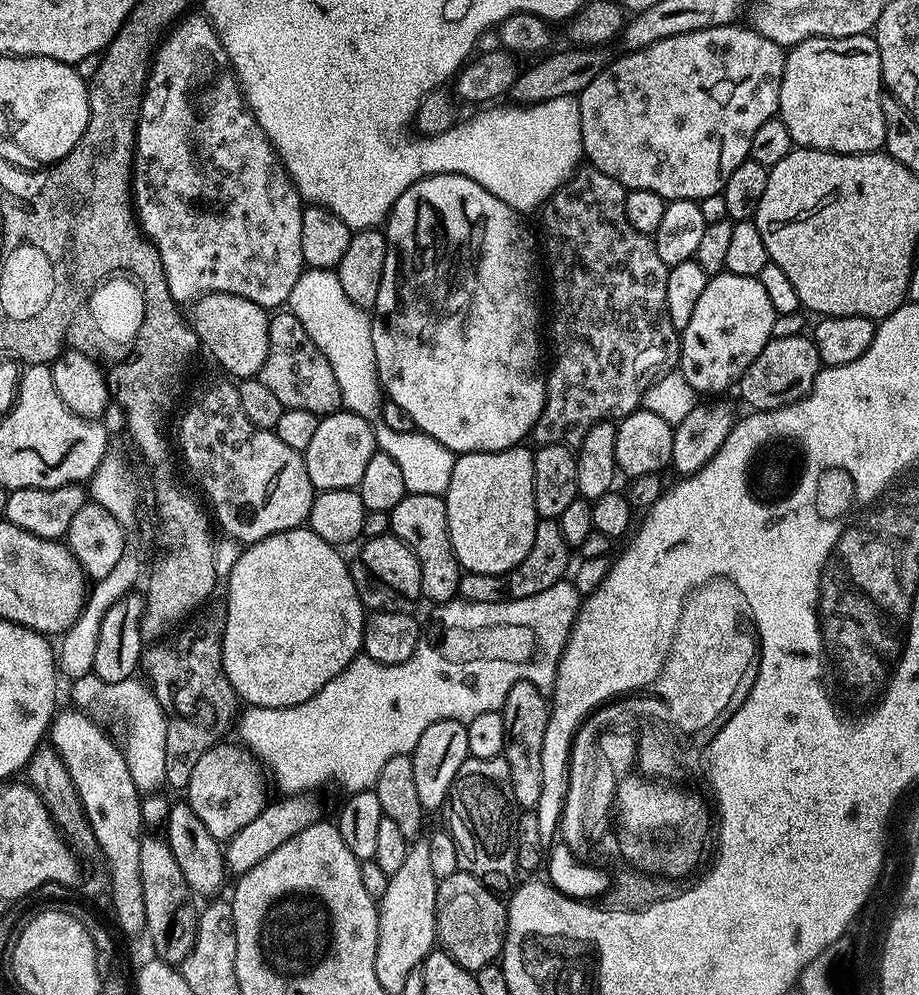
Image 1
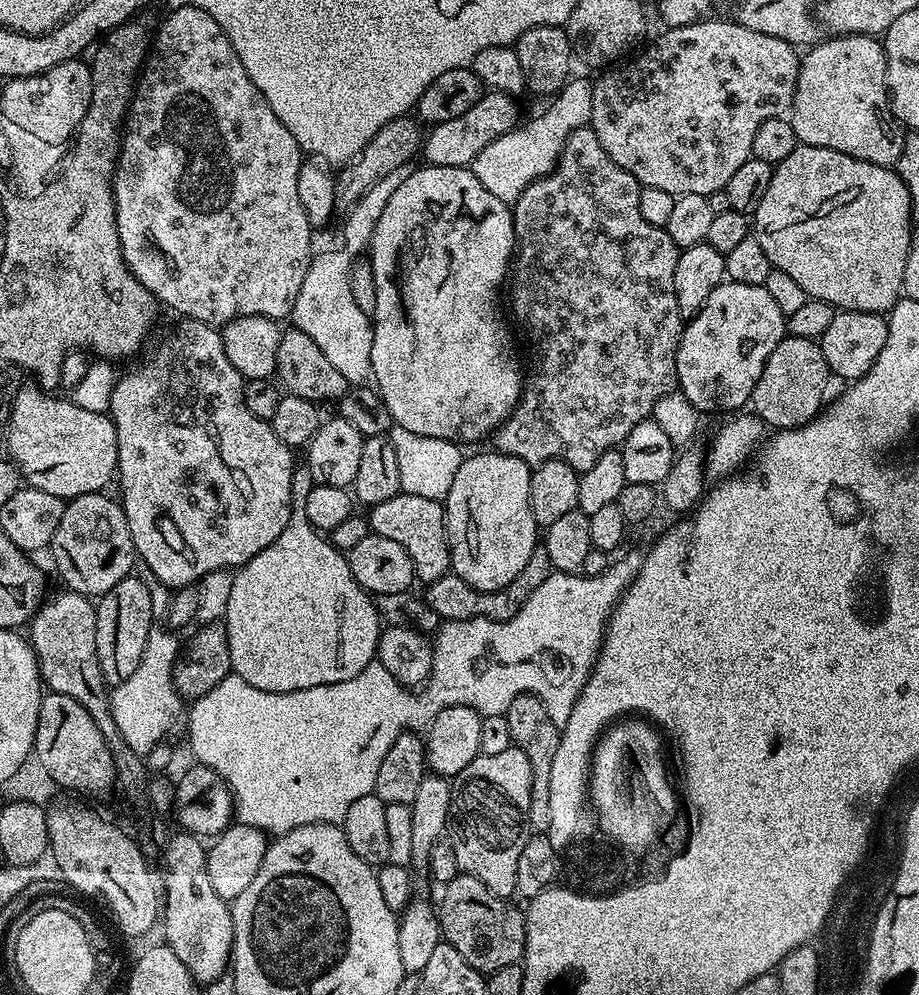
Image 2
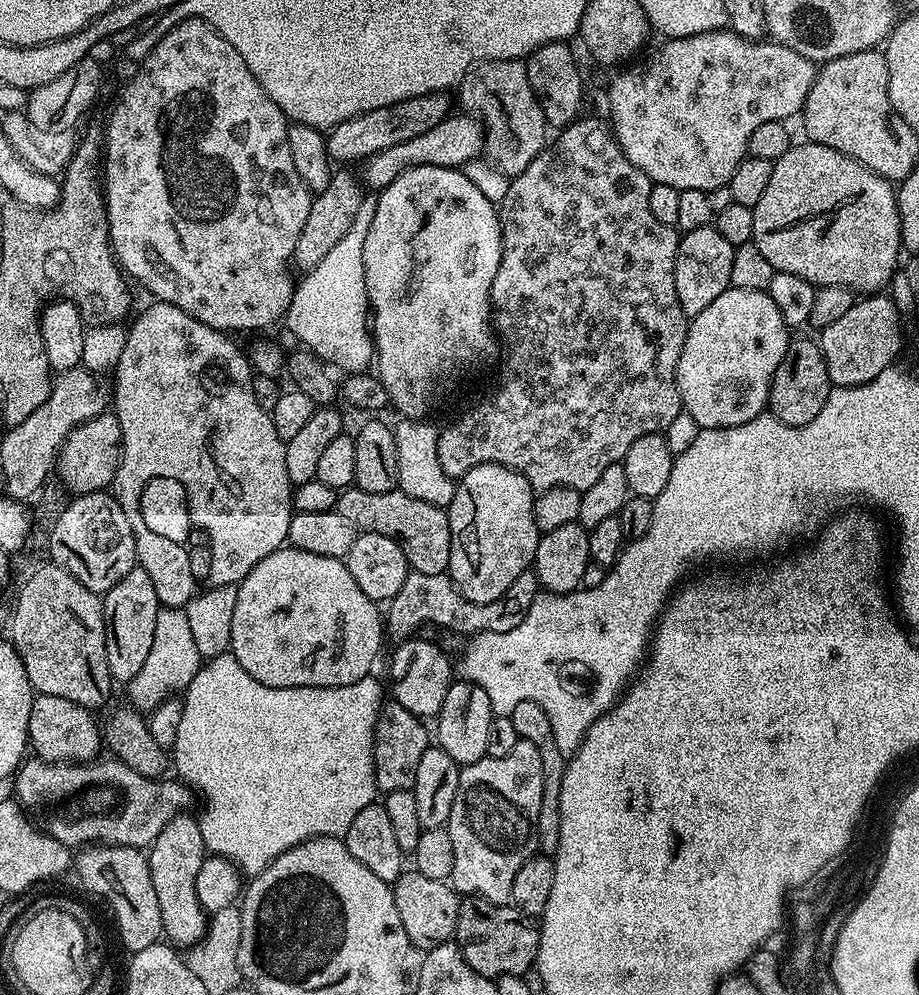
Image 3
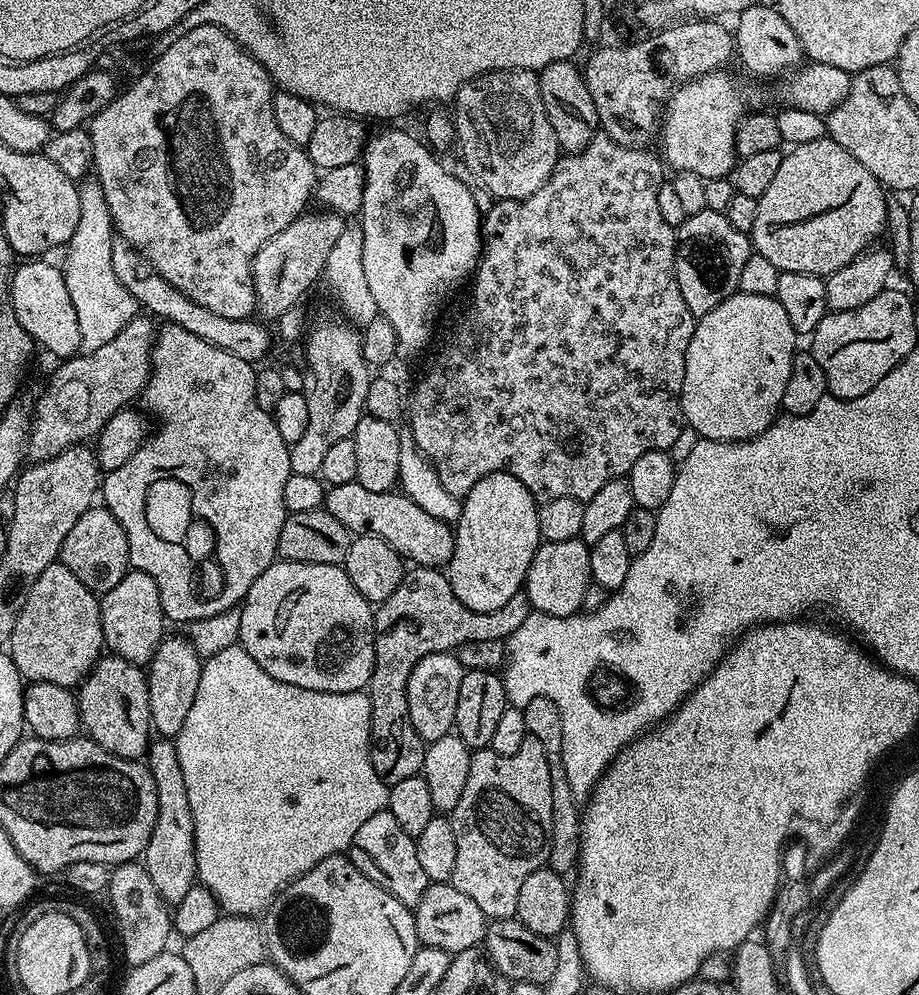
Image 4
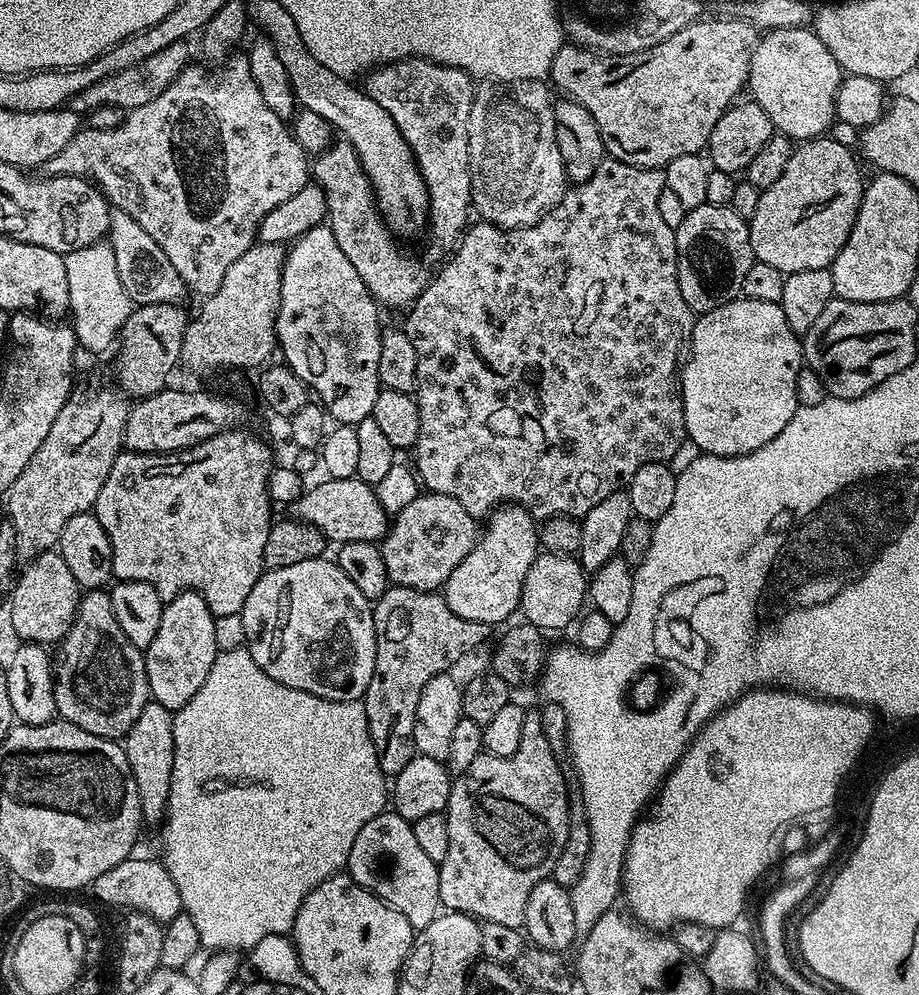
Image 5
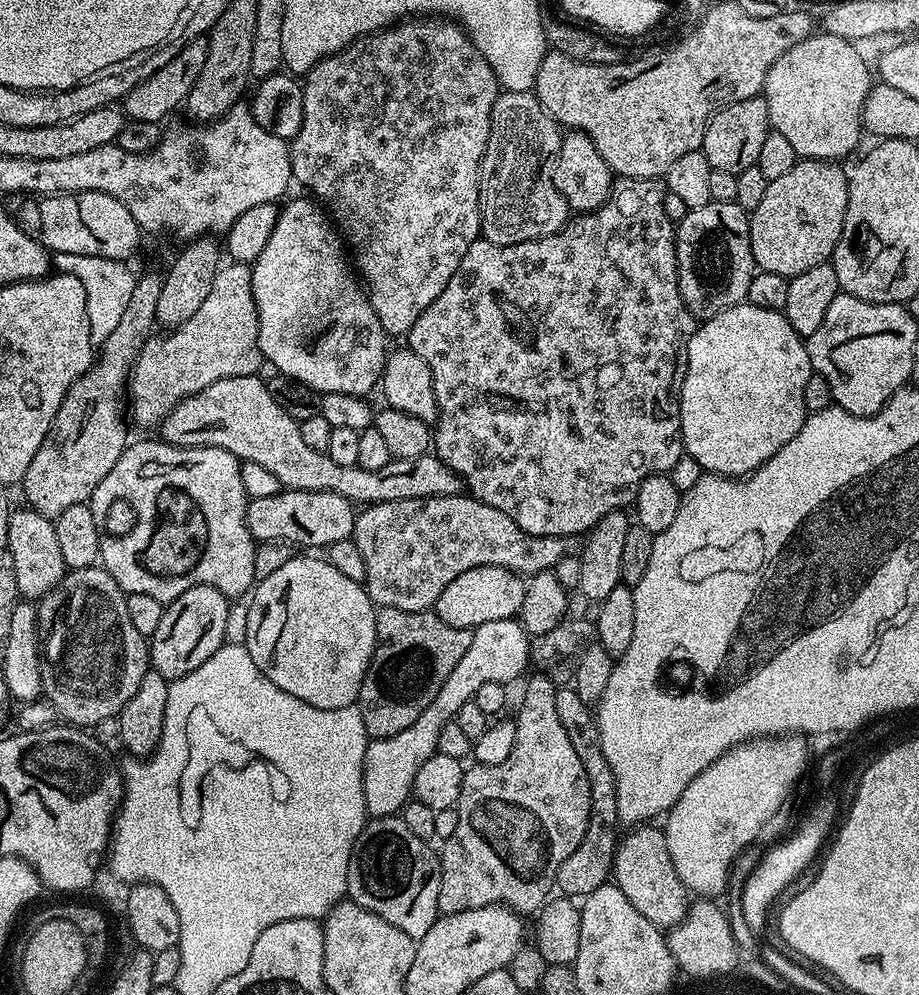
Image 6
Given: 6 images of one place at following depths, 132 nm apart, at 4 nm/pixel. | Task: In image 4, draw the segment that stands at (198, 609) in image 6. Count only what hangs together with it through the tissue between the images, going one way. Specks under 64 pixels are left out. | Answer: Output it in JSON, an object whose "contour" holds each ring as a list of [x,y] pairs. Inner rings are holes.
{"contour":[[[165,637],[160,642],[155,657],[148,665],[146,679],[150,694],[150,714],[153,731],[162,738],[173,739],[182,730],[186,714],[190,714],[191,703],[198,690],[198,678],[203,668],[202,658],[190,640],[185,637]]]}

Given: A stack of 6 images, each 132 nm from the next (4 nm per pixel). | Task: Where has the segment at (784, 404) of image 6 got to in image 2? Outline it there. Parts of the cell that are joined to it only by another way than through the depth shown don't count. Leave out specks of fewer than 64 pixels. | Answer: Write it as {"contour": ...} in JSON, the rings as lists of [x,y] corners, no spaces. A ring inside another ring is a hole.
{"contour":[[[725,282],[714,290],[714,294],[710,294],[710,298],[706,298],[706,302],[700,307],[699,312],[691,317],[685,323],[684,332],[680,336],[680,345],[678,346],[678,354],[676,355],[676,383],[679,391],[684,393],[685,398],[694,405],[701,414],[708,414],[708,412],[728,412],[733,410],[740,410],[740,408],[749,403],[752,399],[752,391],[758,382],[758,378],[762,376],[762,366],[766,366],[766,358],[770,358],[770,354],[774,350],[774,346],[779,340],[784,339],[786,335],[786,318],[782,314],[782,310],[778,310],[778,306],[774,303],[774,298],[770,298],[770,290],[766,290],[763,284],[758,286],[746,286],[745,284],[733,284]]]}

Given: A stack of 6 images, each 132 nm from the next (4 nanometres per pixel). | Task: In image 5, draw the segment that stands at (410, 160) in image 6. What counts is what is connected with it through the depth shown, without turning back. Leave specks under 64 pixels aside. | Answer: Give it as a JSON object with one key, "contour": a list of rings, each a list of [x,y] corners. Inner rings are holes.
{"contour":[[[409,56],[371,69],[366,79],[368,81],[363,81],[362,84],[364,91],[370,98],[374,98],[374,102],[378,102],[378,106],[382,106],[382,110],[386,110],[386,114],[390,114],[390,118],[394,120],[394,126],[398,126],[402,138],[406,138],[416,164],[420,167],[424,184],[428,187],[430,232],[432,228],[433,238],[440,244],[455,245],[469,223],[468,208],[470,212],[473,207],[472,175],[468,169],[468,127],[470,110],[474,106],[477,90],[473,77],[445,64],[436,64],[432,60]],[[333,142],[311,161],[310,176],[328,197],[327,227],[331,228],[342,254],[350,258],[354,270],[370,290],[377,305],[388,308],[407,309],[424,293],[428,285],[428,273],[416,260],[400,256],[397,237],[388,231],[388,225],[380,219],[376,210],[376,198],[372,195],[372,184],[362,170],[354,146],[347,142]]]}

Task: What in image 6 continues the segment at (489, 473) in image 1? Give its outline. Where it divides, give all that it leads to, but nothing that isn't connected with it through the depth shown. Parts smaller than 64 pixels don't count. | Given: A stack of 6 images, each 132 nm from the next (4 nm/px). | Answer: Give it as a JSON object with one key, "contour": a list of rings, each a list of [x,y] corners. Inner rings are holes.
{"contour":[[[478,566],[474,570],[466,570],[466,574],[458,574],[446,590],[437,598],[434,611],[442,622],[455,628],[474,629],[482,626],[482,622],[498,622],[513,619],[523,605],[525,581],[516,573],[498,566]]]}

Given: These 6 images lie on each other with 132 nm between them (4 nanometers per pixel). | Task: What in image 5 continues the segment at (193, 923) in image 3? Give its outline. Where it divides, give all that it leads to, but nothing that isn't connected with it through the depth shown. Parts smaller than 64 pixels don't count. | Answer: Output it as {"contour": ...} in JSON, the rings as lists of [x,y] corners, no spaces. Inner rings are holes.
{"contour":[[[150,702],[138,714],[138,722],[130,726],[128,733],[122,737],[122,747],[126,754],[126,762],[130,762],[130,770],[134,774],[134,782],[138,786],[140,814],[145,821],[163,821],[168,815],[168,799],[170,798],[170,778],[174,770],[174,712],[166,707]]]}

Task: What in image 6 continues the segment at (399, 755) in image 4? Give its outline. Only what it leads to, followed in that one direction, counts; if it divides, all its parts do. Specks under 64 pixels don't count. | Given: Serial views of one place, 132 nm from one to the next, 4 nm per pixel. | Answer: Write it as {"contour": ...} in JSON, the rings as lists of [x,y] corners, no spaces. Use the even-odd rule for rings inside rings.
{"contour":[[[380,608],[376,613],[376,648],[372,651],[372,661],[364,681],[360,687],[358,707],[362,714],[362,722],[366,722],[369,737],[386,738],[406,730],[410,722],[418,722],[418,718],[434,702],[438,690],[442,690],[442,682],[458,666],[462,654],[466,654],[470,646],[472,629],[455,628],[442,618],[436,616],[435,611],[407,612],[397,608]]]}

